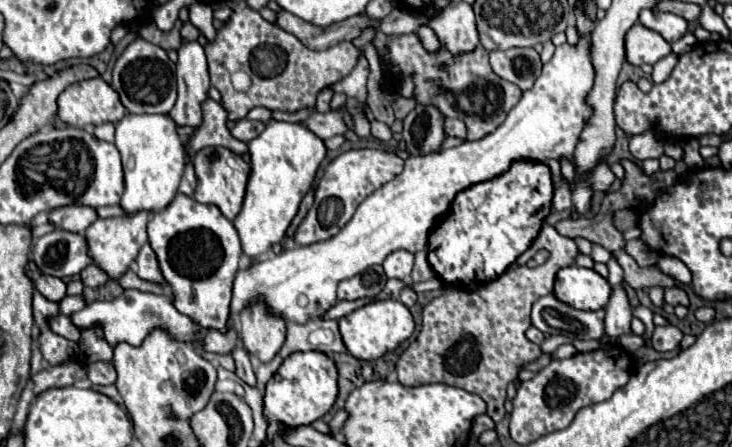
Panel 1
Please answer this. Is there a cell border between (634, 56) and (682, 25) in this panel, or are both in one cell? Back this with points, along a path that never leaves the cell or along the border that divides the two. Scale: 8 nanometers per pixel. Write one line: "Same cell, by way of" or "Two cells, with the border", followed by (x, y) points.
Two cells, with the border (638, 21), (643, 26), (658, 32), (667, 42), (671, 43)

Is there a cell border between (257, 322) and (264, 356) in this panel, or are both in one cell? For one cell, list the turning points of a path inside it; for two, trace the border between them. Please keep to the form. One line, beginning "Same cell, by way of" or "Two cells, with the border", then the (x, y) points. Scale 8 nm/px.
Same cell, by way of (259, 339)

